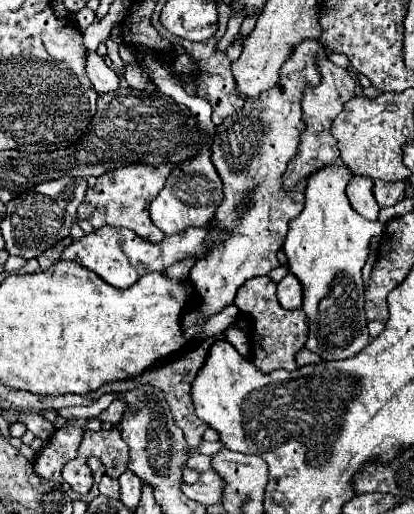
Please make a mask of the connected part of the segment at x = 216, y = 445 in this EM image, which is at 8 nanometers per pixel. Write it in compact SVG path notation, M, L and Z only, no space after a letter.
M203 441L201 445L197 448L197 451L189 451L189 454L202 454L207 456L212 456L216 454L220 449L224 448L224 444L221 441L218 442L207 442Z

